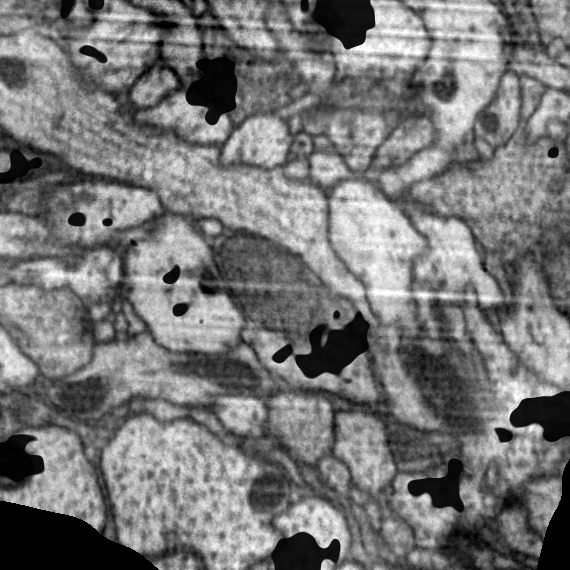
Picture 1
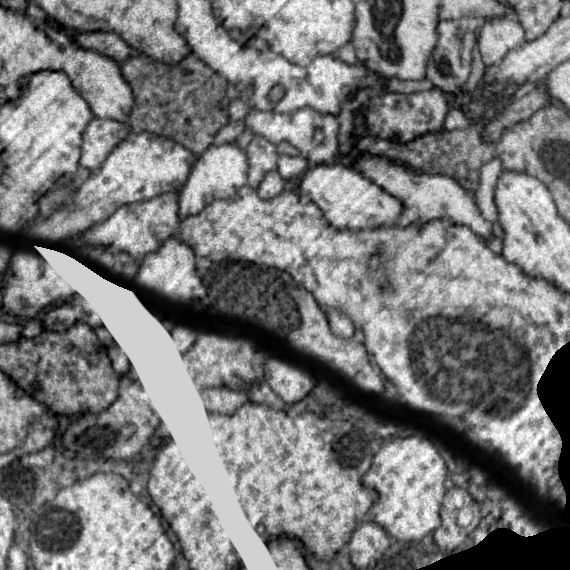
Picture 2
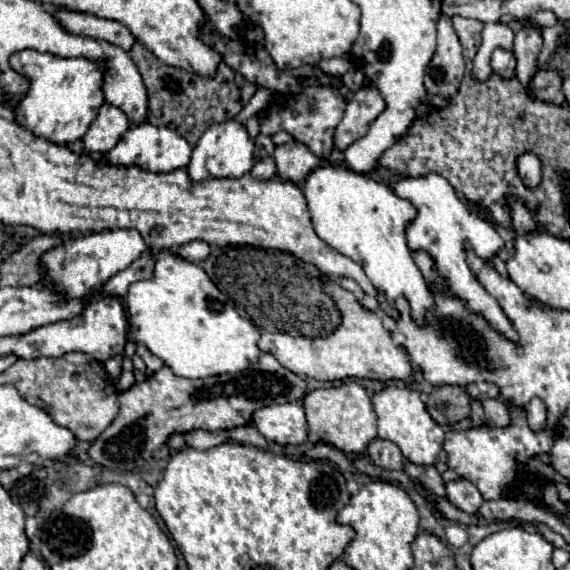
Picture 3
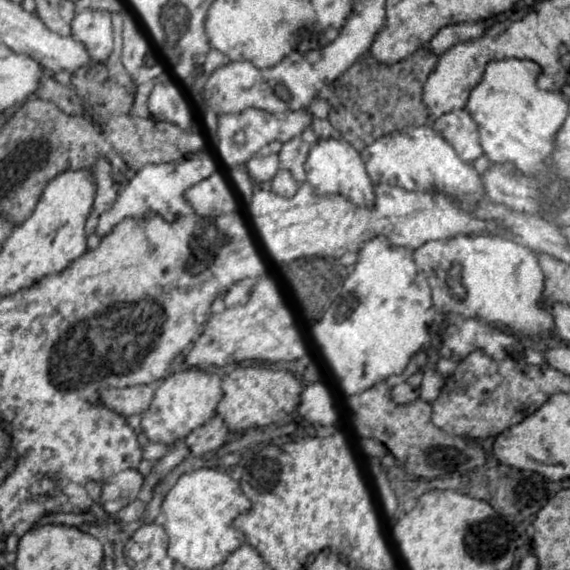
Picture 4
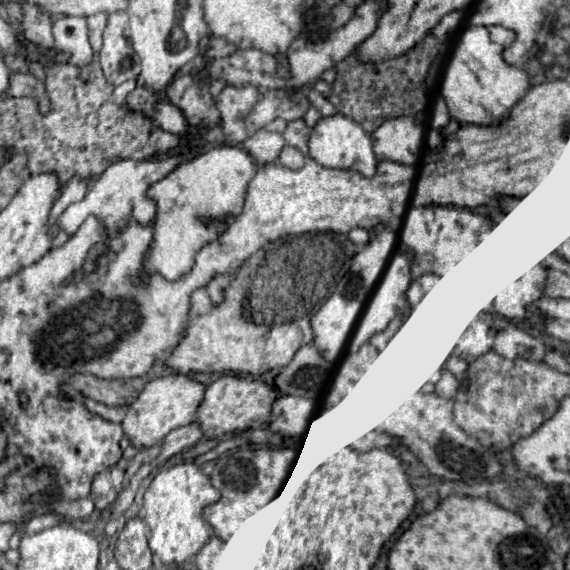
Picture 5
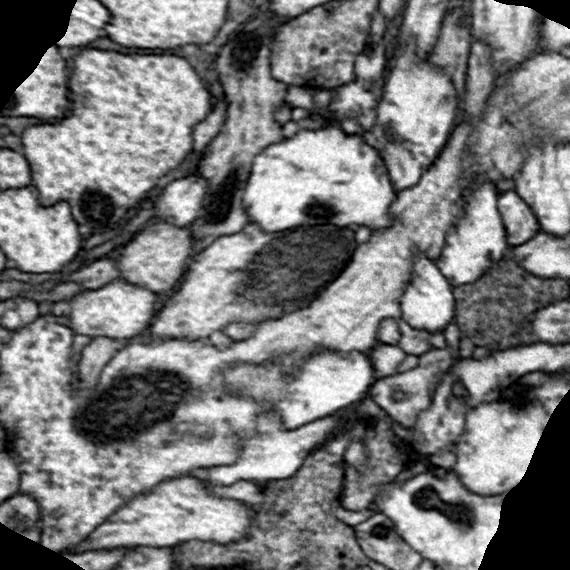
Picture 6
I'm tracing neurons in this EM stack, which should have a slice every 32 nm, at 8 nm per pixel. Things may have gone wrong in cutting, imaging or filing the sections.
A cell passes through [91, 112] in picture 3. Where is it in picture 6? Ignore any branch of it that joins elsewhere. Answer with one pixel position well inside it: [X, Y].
[556, 182]

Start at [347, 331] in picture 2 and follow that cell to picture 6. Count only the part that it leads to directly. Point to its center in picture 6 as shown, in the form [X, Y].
[237, 332]

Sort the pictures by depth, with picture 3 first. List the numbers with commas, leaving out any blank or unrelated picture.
3, 1, 5, 6, 4, 2

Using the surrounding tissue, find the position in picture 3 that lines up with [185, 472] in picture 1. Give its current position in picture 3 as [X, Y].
[240, 492]

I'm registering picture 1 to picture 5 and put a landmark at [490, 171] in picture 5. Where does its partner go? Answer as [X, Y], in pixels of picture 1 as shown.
[76, 133]

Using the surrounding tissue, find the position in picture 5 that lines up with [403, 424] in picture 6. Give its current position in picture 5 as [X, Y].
[222, 98]

